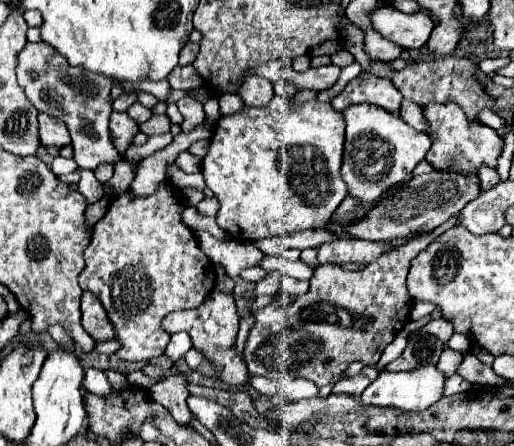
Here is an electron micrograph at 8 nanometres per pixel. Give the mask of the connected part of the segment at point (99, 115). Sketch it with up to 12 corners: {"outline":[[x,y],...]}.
{"outline":[[47,42],[17,54],[29,102],[71,132],[87,170],[119,162],[111,80],[69,66]]}

